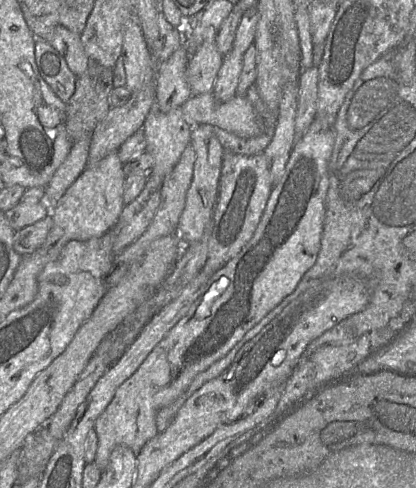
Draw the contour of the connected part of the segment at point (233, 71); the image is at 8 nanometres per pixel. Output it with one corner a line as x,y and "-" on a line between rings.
233,49
223,57
222,65
215,80
213,95
219,101
227,101
236,95
243,55

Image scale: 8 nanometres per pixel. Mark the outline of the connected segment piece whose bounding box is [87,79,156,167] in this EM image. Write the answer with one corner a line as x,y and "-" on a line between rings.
155,83
131,93
129,100
120,107
110,108
91,135
88,166
94,166
113,152
143,125
150,109
155,105

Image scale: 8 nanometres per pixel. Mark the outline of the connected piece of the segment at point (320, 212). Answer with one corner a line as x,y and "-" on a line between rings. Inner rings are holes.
315,118
303,136
295,142
284,174
273,186
252,238
234,258
210,276
196,294
187,313
156,344
136,371
117,388
94,426
98,437
94,463
101,471
107,467
111,452
118,445
126,446
137,454
158,433
158,411
183,394
200,372
226,356
249,329
294,291
304,273
315,263
321,245
325,201
329,187
328,164
334,141
334,127
323,128
-
211,289
218,290
220,294
209,309
204,297

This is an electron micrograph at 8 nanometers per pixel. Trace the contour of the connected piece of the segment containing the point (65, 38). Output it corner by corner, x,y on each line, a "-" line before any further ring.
59,25
54,27
44,39
64,57
75,76
80,76
86,71
90,60
84,51
81,34

